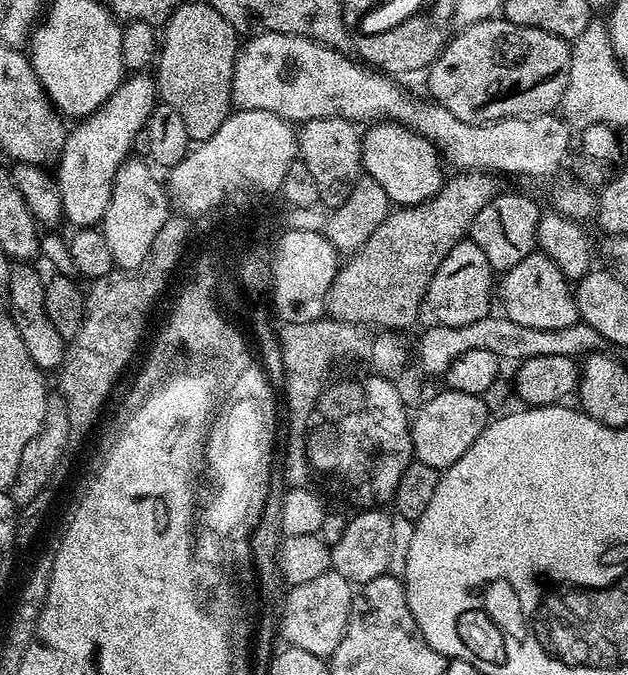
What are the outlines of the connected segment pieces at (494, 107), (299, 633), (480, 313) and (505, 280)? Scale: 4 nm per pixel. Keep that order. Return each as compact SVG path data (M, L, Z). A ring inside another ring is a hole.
M503 18L483 20L469 28L459 29L440 51L440 57L426 69L427 95L450 110L454 118L467 124L491 124L494 120L543 116L561 107L566 82L570 78L571 57L571 43L554 34L546 34L546 30L514 26L514 22Z
M327 572L311 582L293 584L287 589L285 614L281 618L279 635L285 645L306 650L321 658L330 658L338 650L338 642L346 634L346 626L352 609L354 586L342 574Z
M471 239L457 242L452 250L442 258L441 265L430 280L426 297L426 308L432 311L432 320L446 326L470 326L478 318L489 315L494 296L494 273L486 254Z
M539 250L531 252L518 266L503 273L498 280L498 300L504 303L503 315L518 322L518 326L534 326L534 330L562 330L580 320L573 285L554 266L552 259Z

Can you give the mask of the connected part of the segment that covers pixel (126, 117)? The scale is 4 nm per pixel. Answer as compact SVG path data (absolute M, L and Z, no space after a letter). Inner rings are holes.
M132 74L120 83L118 90L106 100L101 108L83 117L77 123L80 125L67 133L64 149L61 151L60 159L54 168L54 177L62 194L63 219L67 223L72 223L73 229L94 228L103 221L106 206L110 206L114 178L133 151L135 135L139 131L147 129L148 119L155 110L157 103L158 93L155 79L148 74Z

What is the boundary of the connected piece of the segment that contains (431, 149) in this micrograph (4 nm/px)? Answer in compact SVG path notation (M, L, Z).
M376 122L369 128L372 129L365 131L362 136L363 171L374 178L374 182L378 182L382 190L386 190L393 205L426 203L439 194L446 181L446 173L444 174L445 165L435 144L395 122Z

